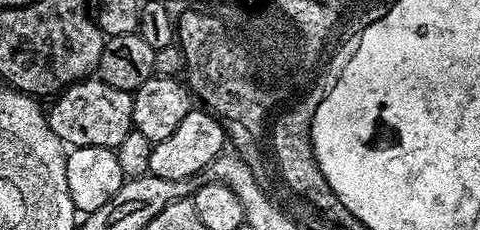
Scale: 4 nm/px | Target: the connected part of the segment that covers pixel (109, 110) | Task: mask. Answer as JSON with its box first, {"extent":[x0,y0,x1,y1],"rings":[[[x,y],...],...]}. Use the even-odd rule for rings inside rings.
{"extent":[47,76,133,148],"rings":[[[98,76],[84,78],[82,82],[74,82],[72,86],[67,87],[54,99],[55,102],[49,106],[47,122],[57,132],[57,136],[68,147],[76,146],[109,146],[117,148],[121,140],[133,129],[131,117],[133,116],[133,97],[128,91],[118,90],[109,84],[105,84],[103,79]]]}

